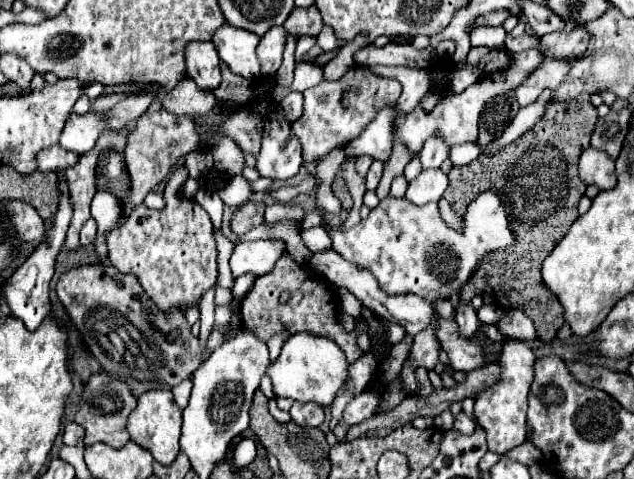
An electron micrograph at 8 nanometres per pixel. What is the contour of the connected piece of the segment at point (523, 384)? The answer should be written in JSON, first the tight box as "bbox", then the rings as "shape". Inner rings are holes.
{"bbox":[475,339,535,453],"shape":[[[509,339],[503,345],[499,365],[501,365],[501,381],[493,385],[491,389],[479,393],[475,397],[475,415],[483,429],[487,431],[487,443],[489,449],[495,453],[505,453],[513,447],[519,447],[525,443],[525,415],[527,415],[527,393],[531,387],[531,377],[533,377],[533,363],[535,355],[529,349],[525,341],[519,339]]]}

